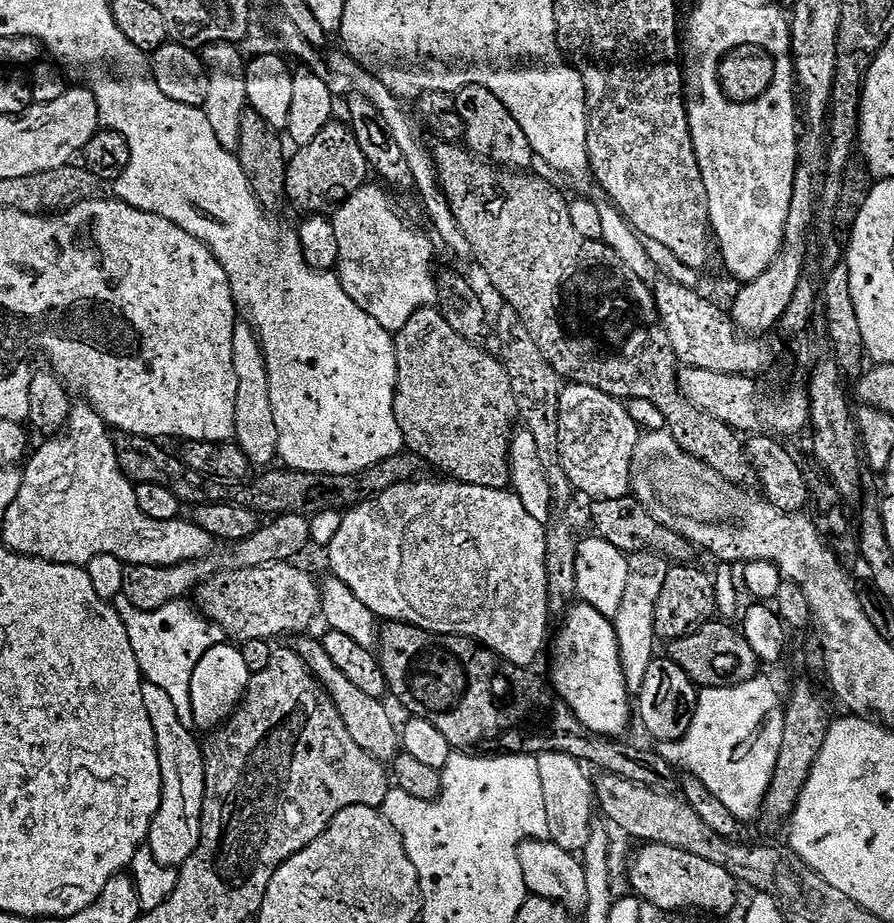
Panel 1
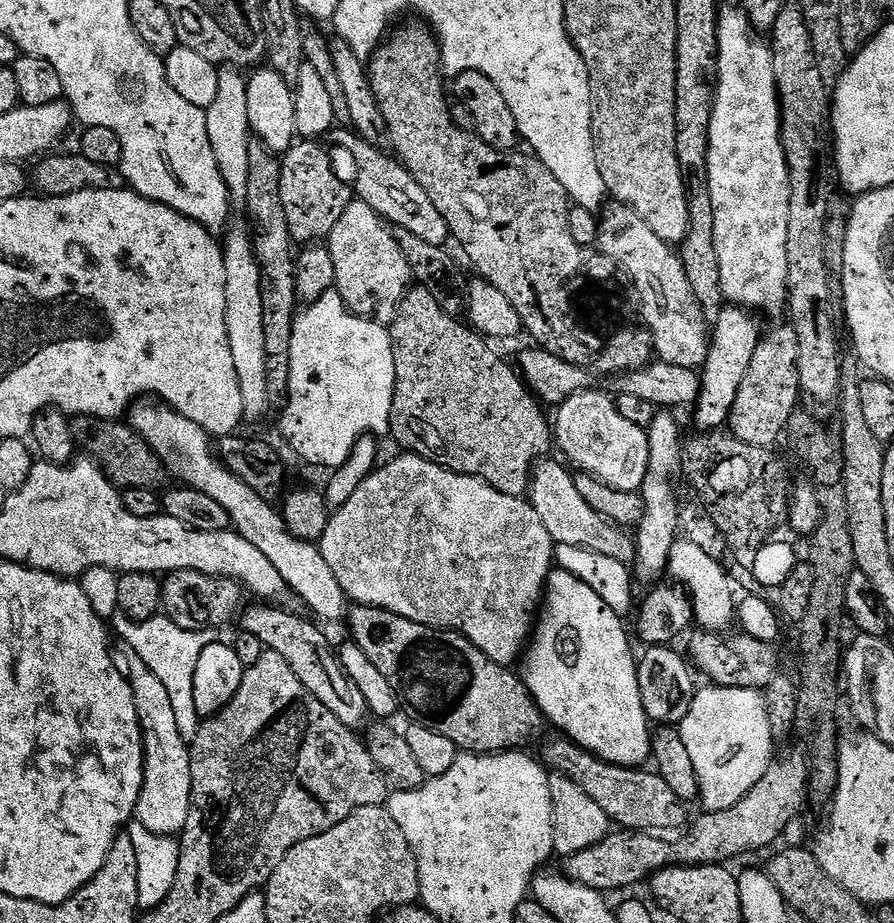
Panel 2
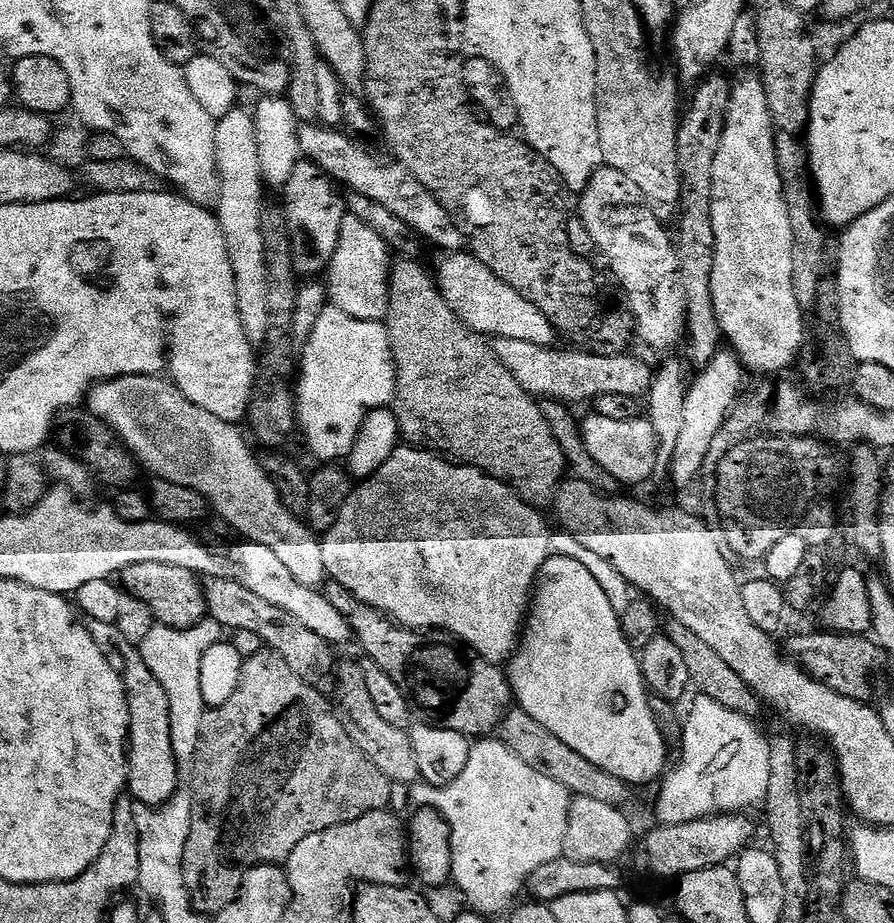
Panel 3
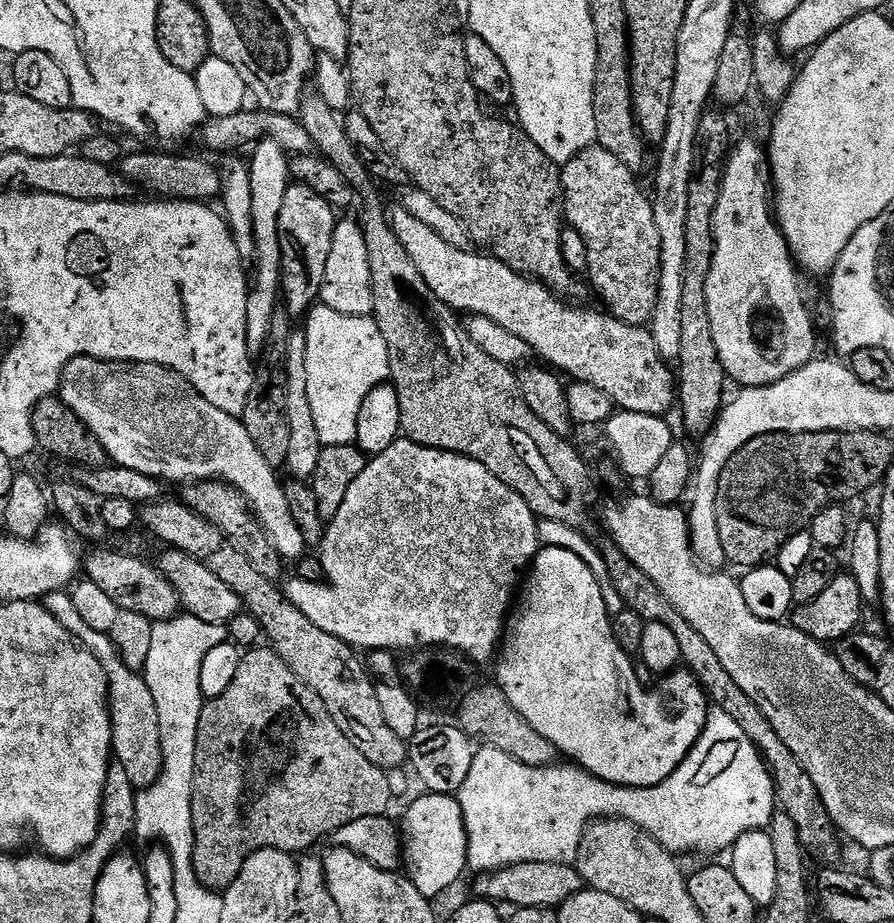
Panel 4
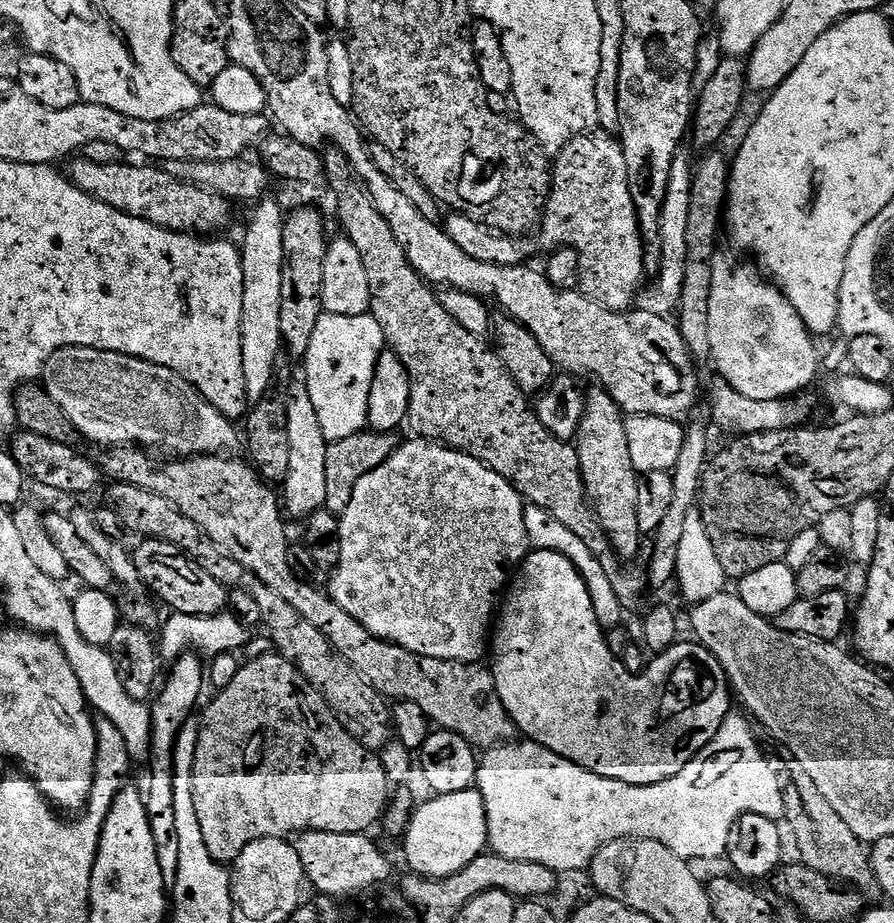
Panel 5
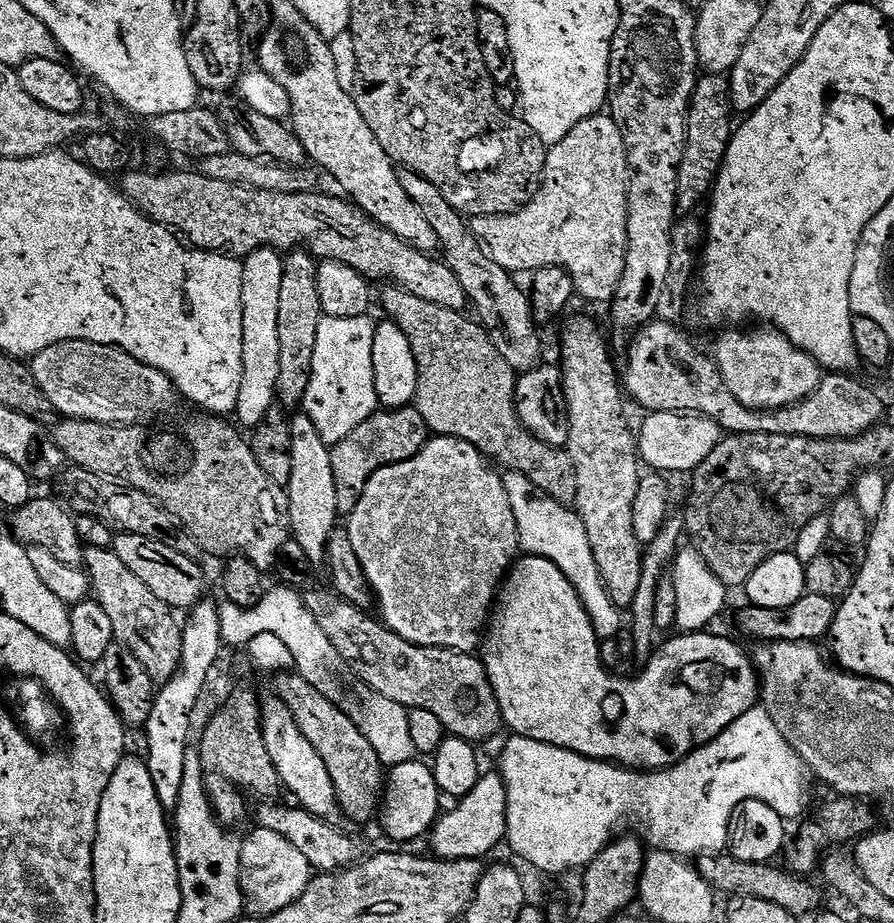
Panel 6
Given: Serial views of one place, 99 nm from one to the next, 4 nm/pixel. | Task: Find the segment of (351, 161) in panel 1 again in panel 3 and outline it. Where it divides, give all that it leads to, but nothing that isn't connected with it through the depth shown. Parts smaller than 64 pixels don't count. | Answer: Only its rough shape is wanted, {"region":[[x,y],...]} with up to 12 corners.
{"region":[[301,158],[282,207],[297,277],[316,278],[338,246],[346,204]]}

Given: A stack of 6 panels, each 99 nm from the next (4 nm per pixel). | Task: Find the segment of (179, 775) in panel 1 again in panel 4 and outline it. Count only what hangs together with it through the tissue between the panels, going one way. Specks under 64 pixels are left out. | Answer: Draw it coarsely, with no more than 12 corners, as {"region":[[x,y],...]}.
{"region":[[67,591],[42,603],[106,674],[115,763],[137,790],[164,769],[158,706]]}

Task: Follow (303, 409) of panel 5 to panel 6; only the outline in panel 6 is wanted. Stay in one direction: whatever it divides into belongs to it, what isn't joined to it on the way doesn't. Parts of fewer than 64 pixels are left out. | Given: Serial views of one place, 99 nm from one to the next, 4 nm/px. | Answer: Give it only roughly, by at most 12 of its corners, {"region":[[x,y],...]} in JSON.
{"region":[[290,420],[291,539],[325,563],[338,526],[332,449]]}

